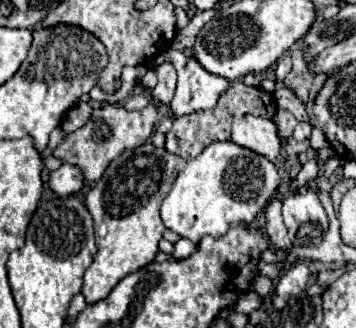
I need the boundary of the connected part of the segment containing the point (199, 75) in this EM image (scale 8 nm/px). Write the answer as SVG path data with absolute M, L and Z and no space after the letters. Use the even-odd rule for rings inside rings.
M170 48L154 58L157 67L168 61L178 72L178 86L174 100L170 104L174 116L186 116L200 110L212 110L220 98L220 94L230 86L226 78L214 76L206 72L194 56L186 56L184 52Z

